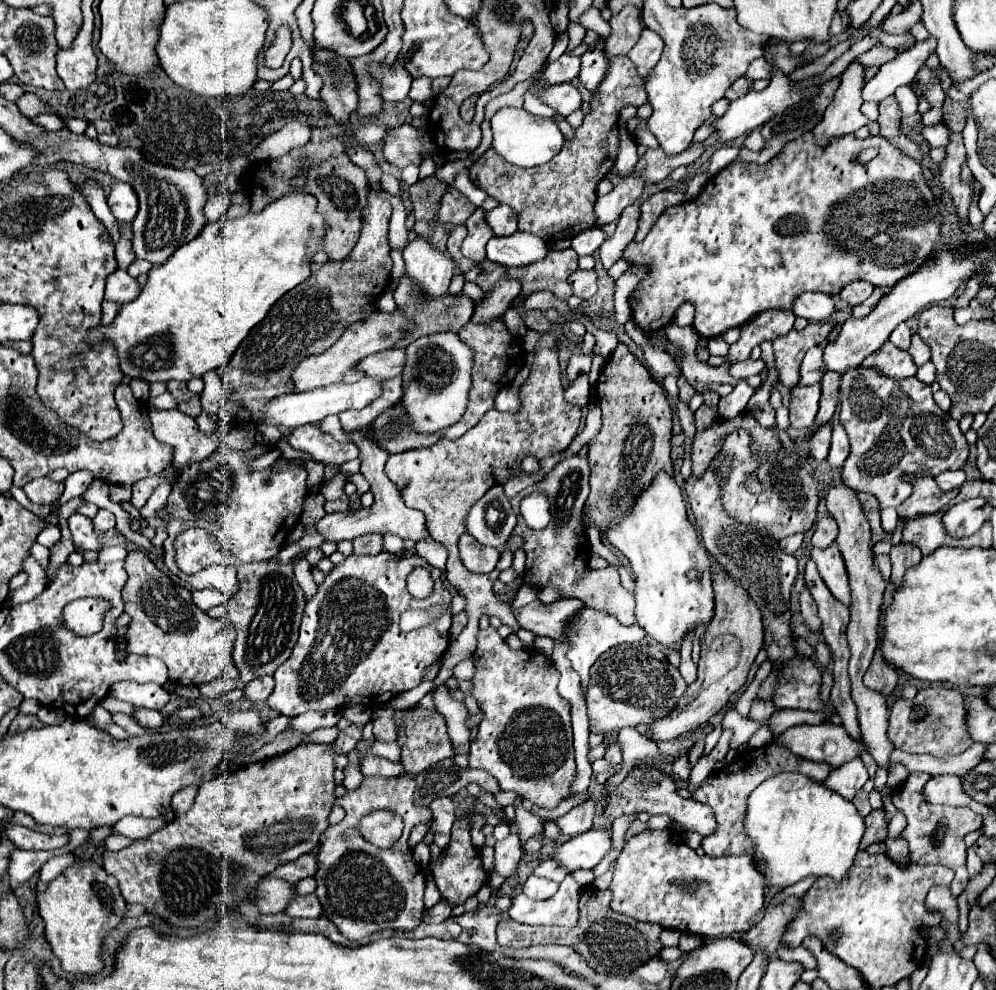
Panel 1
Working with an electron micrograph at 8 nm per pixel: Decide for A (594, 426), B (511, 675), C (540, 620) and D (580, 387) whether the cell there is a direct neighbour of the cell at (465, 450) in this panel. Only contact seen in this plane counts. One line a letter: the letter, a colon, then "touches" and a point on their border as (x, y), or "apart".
A: touches (570, 444)
B: touches (476, 642)
C: touches (515, 619)
D: touches (569, 401)

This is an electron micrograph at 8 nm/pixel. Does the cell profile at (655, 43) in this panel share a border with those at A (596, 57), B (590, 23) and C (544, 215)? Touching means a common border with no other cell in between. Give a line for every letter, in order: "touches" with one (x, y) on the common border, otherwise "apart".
A: apart
B: apart
C: touches (635, 69)

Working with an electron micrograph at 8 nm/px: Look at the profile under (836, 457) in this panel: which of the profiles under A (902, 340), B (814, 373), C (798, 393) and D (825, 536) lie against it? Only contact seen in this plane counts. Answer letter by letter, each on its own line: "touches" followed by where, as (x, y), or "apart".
A: apart
B: apart
C: apart
D: apart

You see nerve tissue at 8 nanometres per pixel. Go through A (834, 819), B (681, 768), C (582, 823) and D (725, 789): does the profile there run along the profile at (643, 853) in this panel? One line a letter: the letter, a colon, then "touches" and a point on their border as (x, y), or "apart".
A: touches (764, 886)
B: apart
C: apart
D: touches (730, 855)

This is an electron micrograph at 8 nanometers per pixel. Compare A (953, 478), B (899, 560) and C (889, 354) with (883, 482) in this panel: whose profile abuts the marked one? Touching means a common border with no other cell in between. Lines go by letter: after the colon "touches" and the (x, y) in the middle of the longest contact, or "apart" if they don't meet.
A: touches (948, 470)
B: apart
C: touches (886, 375)

